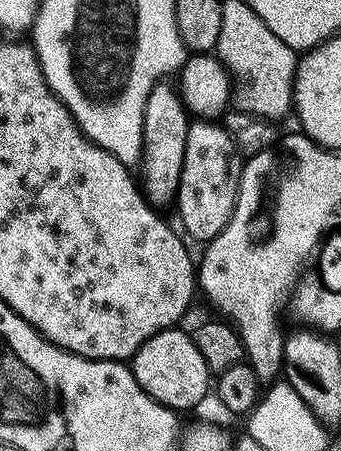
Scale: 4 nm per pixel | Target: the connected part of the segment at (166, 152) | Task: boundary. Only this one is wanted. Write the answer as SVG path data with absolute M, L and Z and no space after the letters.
M169 80L157 82L149 89L143 108L143 124L139 128L141 138L141 174L139 185L154 207L161 208L164 202L172 203L177 196L183 172L183 152L187 148L187 132L191 115L181 100L178 87Z

